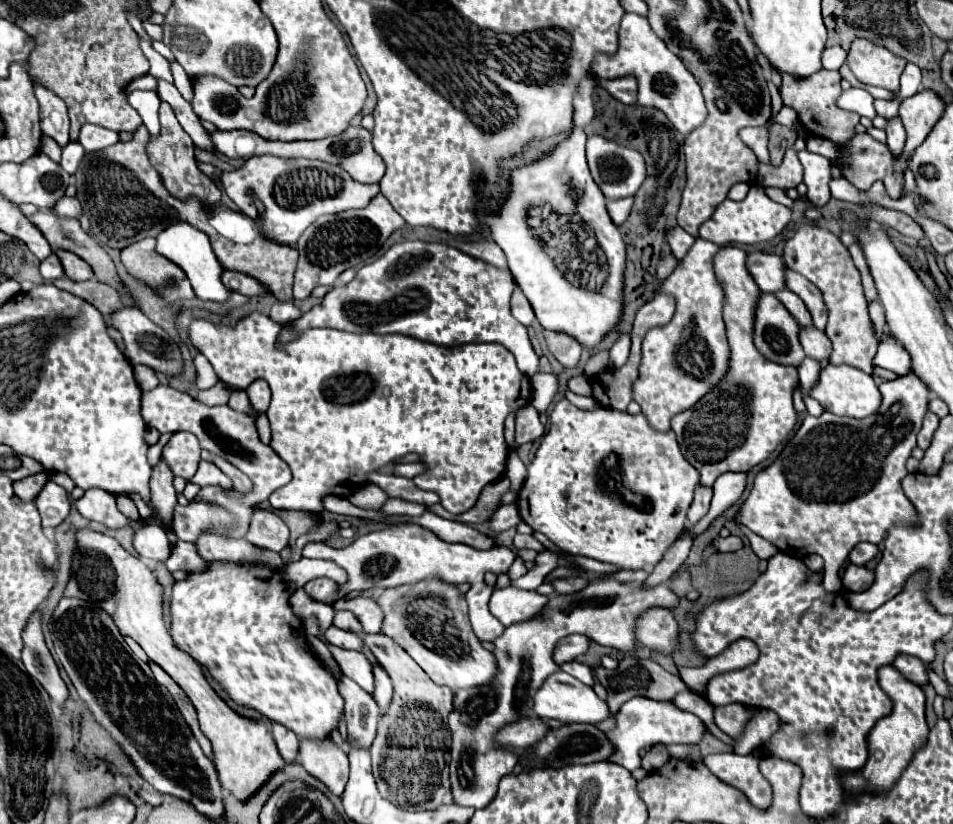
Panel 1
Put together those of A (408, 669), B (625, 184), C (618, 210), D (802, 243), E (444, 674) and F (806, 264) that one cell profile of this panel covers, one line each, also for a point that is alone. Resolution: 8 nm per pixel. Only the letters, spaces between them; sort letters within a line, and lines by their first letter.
A
B
C
D F
E

